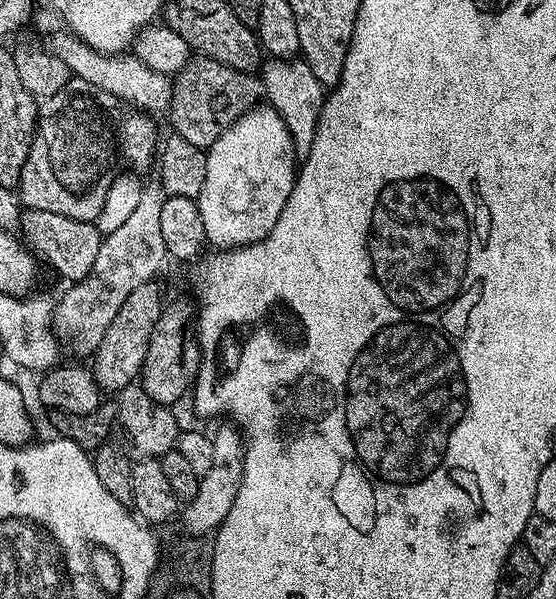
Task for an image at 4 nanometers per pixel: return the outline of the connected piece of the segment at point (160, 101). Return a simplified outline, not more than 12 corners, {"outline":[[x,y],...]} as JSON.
{"outline":[[62,31],[48,48],[74,78],[164,118],[170,74]]}

